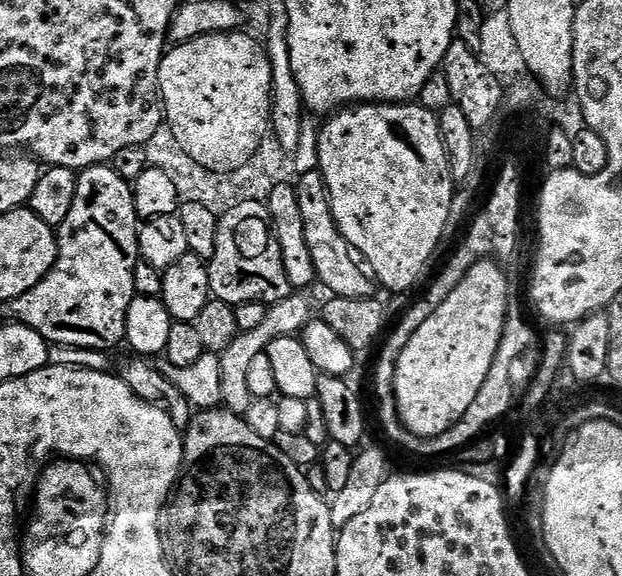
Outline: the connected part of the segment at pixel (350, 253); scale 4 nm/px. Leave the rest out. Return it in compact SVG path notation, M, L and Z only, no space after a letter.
M321 171L304 173L294 184L296 202L300 202L300 219L304 221L304 242L312 258L317 283L323 284L330 294L340 299L368 299L375 295L374 273L364 263L354 247L340 234L336 218L332 214L330 195Z

